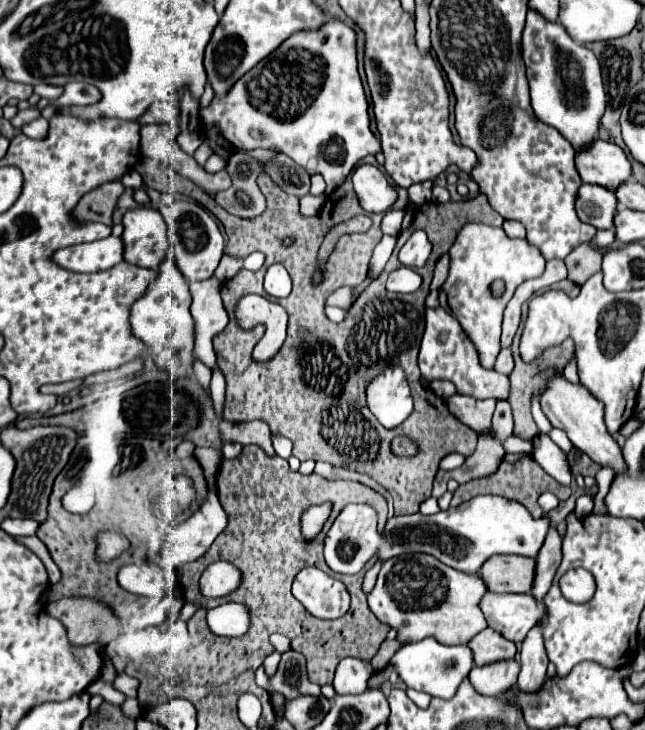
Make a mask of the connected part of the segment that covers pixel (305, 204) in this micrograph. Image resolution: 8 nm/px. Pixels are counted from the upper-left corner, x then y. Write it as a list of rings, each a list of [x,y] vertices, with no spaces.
[[[305,195],[299,199],[299,213],[303,217],[313,217],[319,213],[323,205],[323,197],[313,197],[313,195]]]

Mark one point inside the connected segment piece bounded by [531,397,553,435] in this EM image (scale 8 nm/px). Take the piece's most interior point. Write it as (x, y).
(544, 426)

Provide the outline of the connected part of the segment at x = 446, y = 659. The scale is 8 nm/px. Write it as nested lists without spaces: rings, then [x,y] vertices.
[[[427,637],[423,641],[417,643],[409,643],[403,645],[395,651],[395,655],[391,657],[389,665],[399,673],[399,679],[415,691],[423,691],[429,693],[433,697],[441,697],[441,699],[451,699],[457,691],[457,687],[461,685],[461,681],[469,675],[471,667],[473,667],[473,659],[471,659],[471,649],[467,645],[441,645],[439,641]]]

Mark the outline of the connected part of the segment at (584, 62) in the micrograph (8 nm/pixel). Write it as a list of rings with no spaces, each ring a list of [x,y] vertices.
[[[533,11],[527,13],[521,49],[527,65],[531,107],[537,119],[555,127],[575,149],[585,147],[597,137],[599,119],[609,99],[595,53],[577,45],[561,25],[551,23]]]

